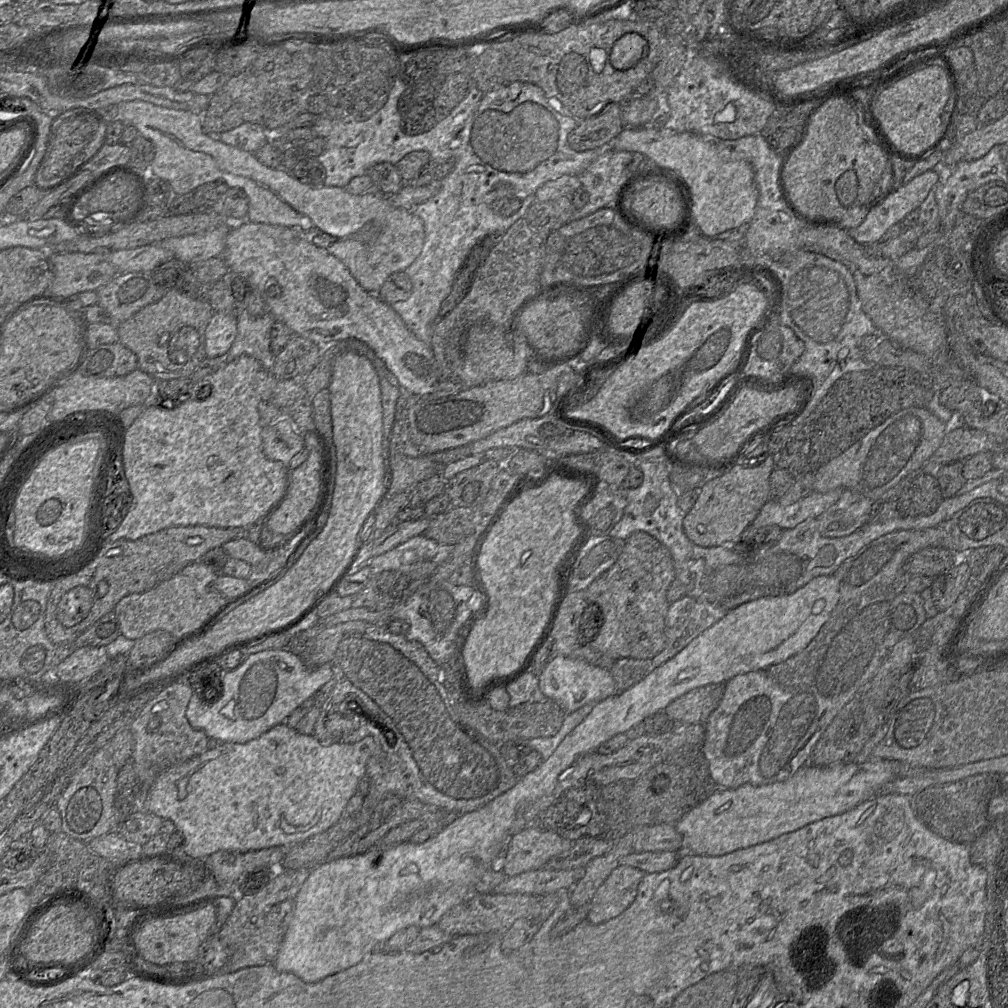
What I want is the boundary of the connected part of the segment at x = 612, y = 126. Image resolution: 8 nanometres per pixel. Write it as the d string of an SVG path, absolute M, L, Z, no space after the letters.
M608 104L599 113L580 119L568 135L568 144L577 152L605 147L624 129L619 104Z

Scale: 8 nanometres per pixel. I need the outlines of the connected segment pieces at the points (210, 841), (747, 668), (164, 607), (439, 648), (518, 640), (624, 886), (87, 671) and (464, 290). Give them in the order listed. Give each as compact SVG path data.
M283 722L246 743L218 743L196 757L163 770L157 775L154 783L149 788L144 800L143 809L163 819L173 821L177 831L183 834L184 852L189 857L205 859L212 853L220 850L247 852L277 846L289 848L295 843L302 842L315 834L327 830L340 820L348 801L357 793L359 782L366 774L368 758L375 751L376 740L371 736L367 736L355 743L338 741L330 745L324 745L314 735L300 734L296 729L288 727Z
M833 574L813 578L792 594L762 597L743 603L707 628L674 657L654 669L632 687L596 703L586 718L559 744L553 754L532 772L518 779L517 783L484 807L459 814L458 818L439 834L416 844L405 842L390 848L373 846L355 856L324 862L311 870L298 892L292 918L283 938L274 966L279 972L292 973L306 983L316 983L335 973L346 970L363 960L378 943L385 943L396 932L416 926L425 928L436 925L442 916L456 905L474 895L475 885L481 876L494 866L499 866L511 836L510 828L518 807L550 795L559 775L581 755L597 751L613 736L626 733L644 719L664 709L687 692L710 684L724 684L736 675L766 670L801 652L818 634L839 602L839 583Z
M196 561L151 590L125 596L114 609L120 634L135 641L153 631L164 630L178 640L205 630L226 599L215 589L219 574L222 573L215 573L201 561Z
M429 578L410 596L404 596L391 607L391 619L402 619L409 624L406 637L421 643L430 657L438 664L452 658L462 631L470 617L469 600L473 591L469 585L455 586L444 579Z
M553 475L543 486L526 490L514 500L484 541L478 564L481 580L489 593L490 607L486 617L473 626L463 650L473 687L479 687L493 676L516 670L539 638L556 595L556 569L578 535L572 510L585 490L582 482Z
M619 865L615 868L589 902L586 920L598 925L624 912L634 901L645 874L631 866Z
M106 646L78 648L53 669L52 676L69 686L79 686L98 673L108 659Z
M489 235L468 254L457 272L450 294L443 300L437 319L444 318L469 292L477 269L502 235Z

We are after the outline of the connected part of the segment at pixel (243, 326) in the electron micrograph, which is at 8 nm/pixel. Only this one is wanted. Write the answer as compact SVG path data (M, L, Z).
M242 312L237 318L237 336L227 353L228 363L242 355L258 360L262 366L272 371L273 353L270 349L270 331L275 318L267 313L261 317Z

